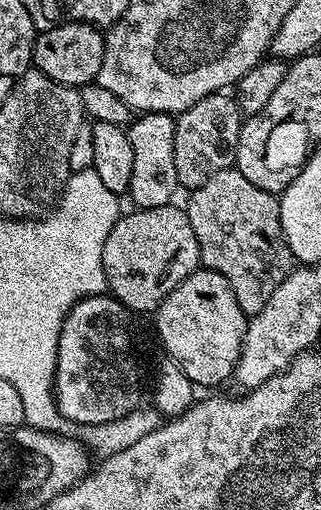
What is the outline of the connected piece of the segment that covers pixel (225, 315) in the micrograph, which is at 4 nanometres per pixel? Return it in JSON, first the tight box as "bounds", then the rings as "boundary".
{"bounds":[153,270,249,387],"boundary":[[[194,270],[159,303],[153,318],[159,342],[167,349],[166,357],[176,362],[196,387],[219,386],[234,375],[249,318],[241,304],[237,304],[237,296],[221,272]]]}

